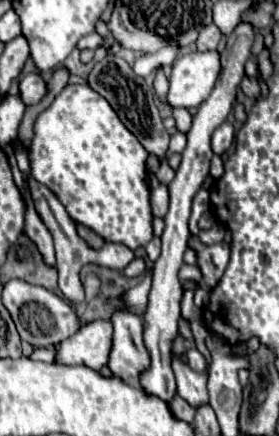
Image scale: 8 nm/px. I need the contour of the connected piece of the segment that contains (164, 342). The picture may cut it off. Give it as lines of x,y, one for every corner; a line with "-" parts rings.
240,23
232,31
232,35
228,35
226,51
220,55
222,69
220,69
218,81
216,81
210,97
198,107
198,113
192,119
192,127
186,133
188,145
182,151
180,169
176,171
176,177
170,183
170,207
168,207
168,213
164,217
166,227
162,233
162,253
160,253
158,261
154,263
152,289
148,295
146,313
142,317
144,319
144,345
150,353
150,365
138,377
138,383
144,389
144,393
162,399
166,405
170,405
170,401
176,395
176,379
174,379
174,371
172,371
172,343
178,335
178,317
180,317
180,299
182,299
182,283
178,279
178,269
182,267
182,257
184,257
184,251
188,247
188,237
190,237
190,231
188,231
190,207
192,207
192,199
194,199
196,191
200,189
200,185
204,183
204,179
210,171
210,159
214,155
212,147
210,147
210,137
212,137
214,129
226,121
226,117
236,101
236,89
240,87
240,81
244,77
244,63
250,57
252,41
254,41
254,31
248,23

